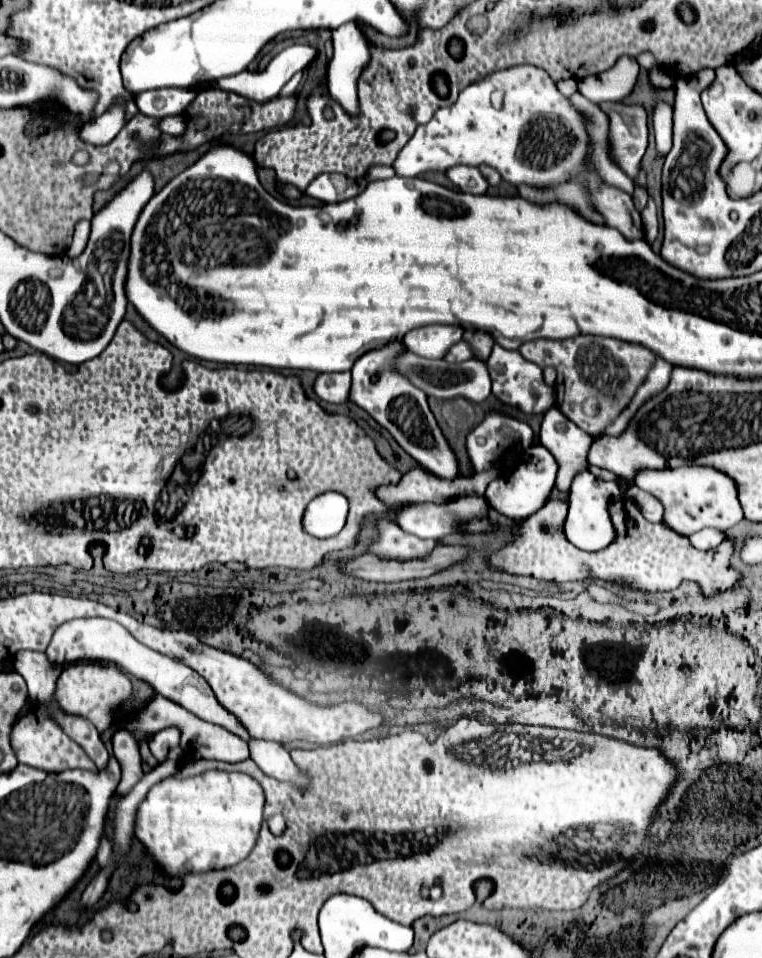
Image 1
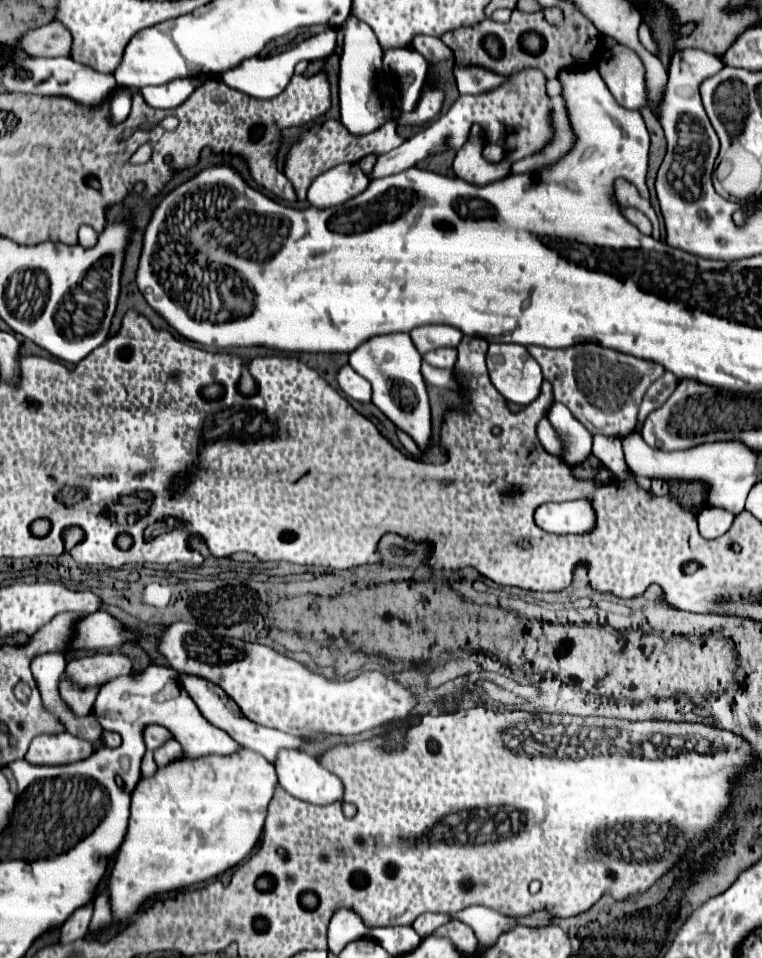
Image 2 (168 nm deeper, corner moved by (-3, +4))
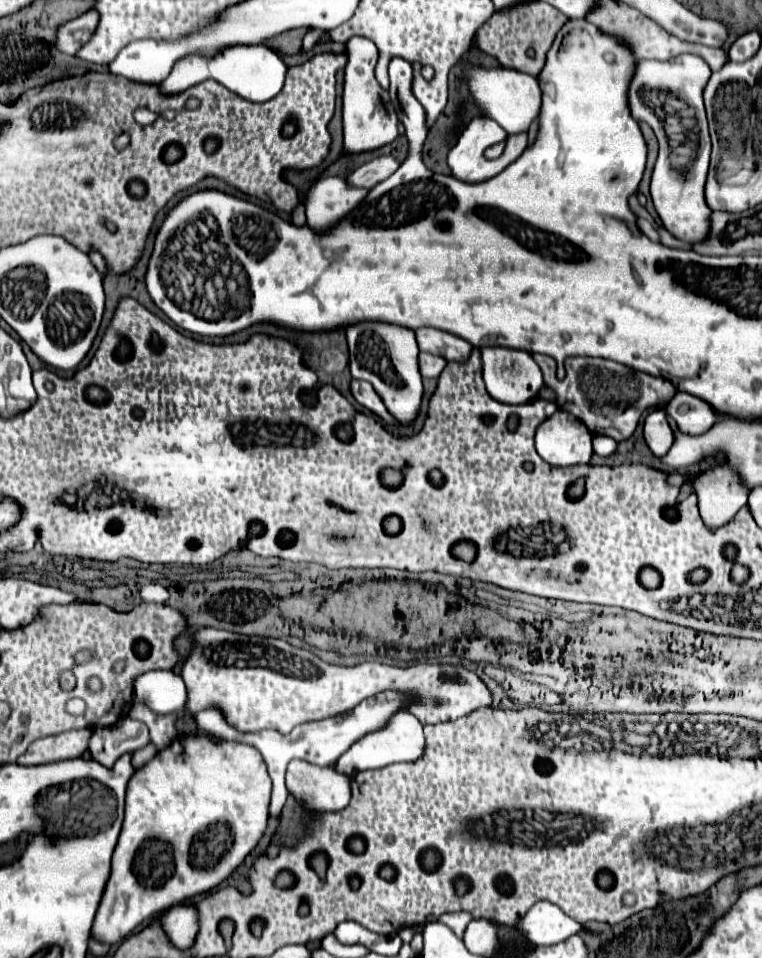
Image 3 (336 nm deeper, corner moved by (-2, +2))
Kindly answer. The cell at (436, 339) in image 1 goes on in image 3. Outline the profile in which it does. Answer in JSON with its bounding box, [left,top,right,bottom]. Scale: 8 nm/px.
[417,328,473,362]

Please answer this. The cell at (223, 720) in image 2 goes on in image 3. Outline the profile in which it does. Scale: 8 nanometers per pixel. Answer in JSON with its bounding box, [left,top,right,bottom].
[195,690,411,766]

